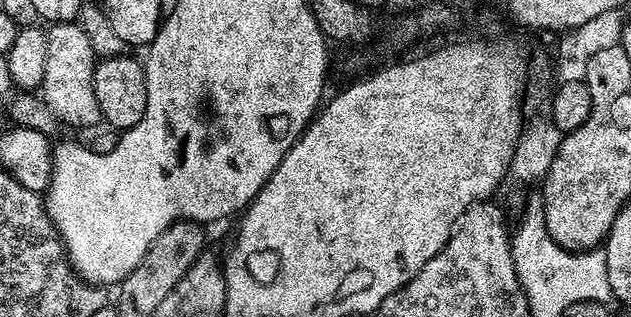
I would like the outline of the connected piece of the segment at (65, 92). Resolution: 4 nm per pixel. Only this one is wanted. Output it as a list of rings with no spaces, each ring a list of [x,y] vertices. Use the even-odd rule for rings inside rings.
[[[80,22],[55,23],[47,30],[47,65],[39,96],[62,123],[73,127],[93,127],[102,122],[99,103],[95,97],[95,71],[99,60],[83,33]]]

